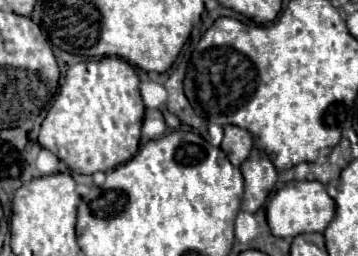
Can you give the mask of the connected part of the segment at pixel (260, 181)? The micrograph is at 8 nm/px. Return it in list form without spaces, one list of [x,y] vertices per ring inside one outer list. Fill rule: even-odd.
[[[254,148],[250,158],[240,166],[240,170],[244,176],[242,210],[256,212],[264,206],[270,190],[276,184],[276,168],[262,150]]]

